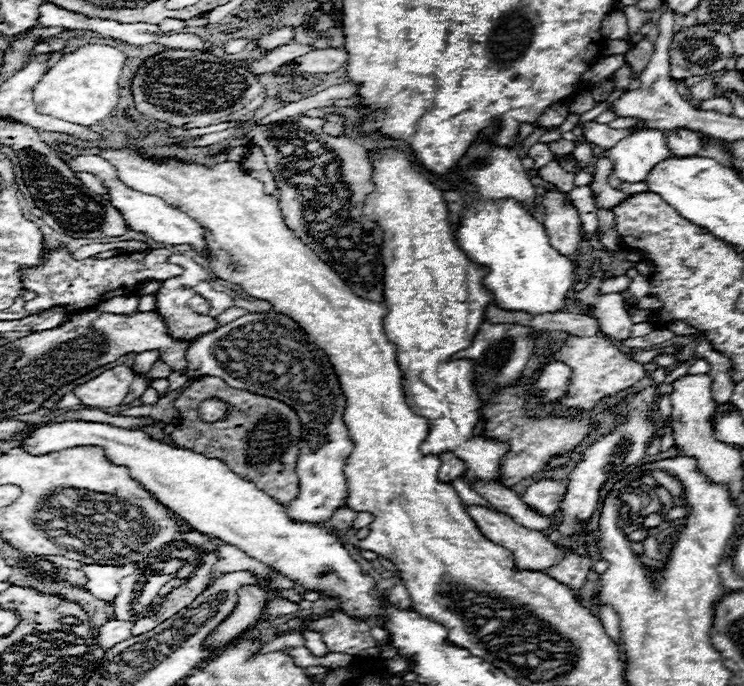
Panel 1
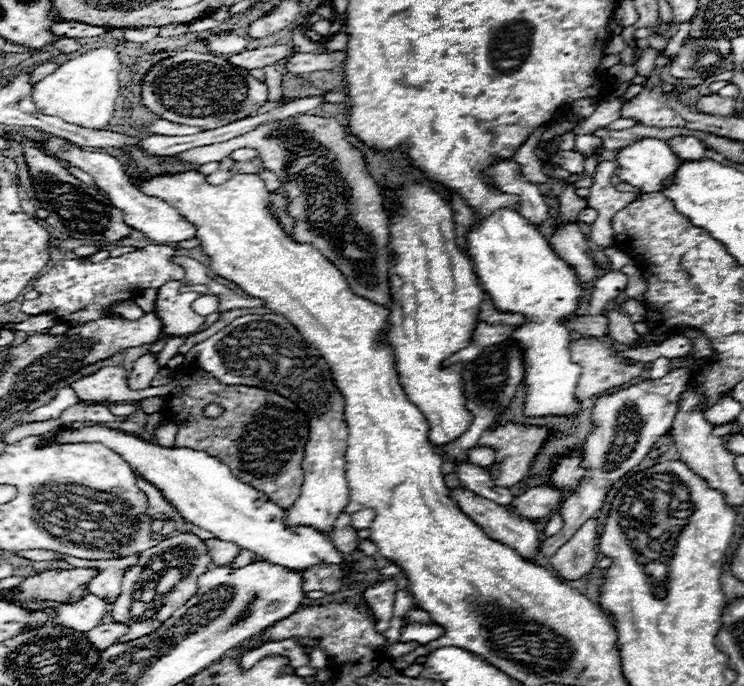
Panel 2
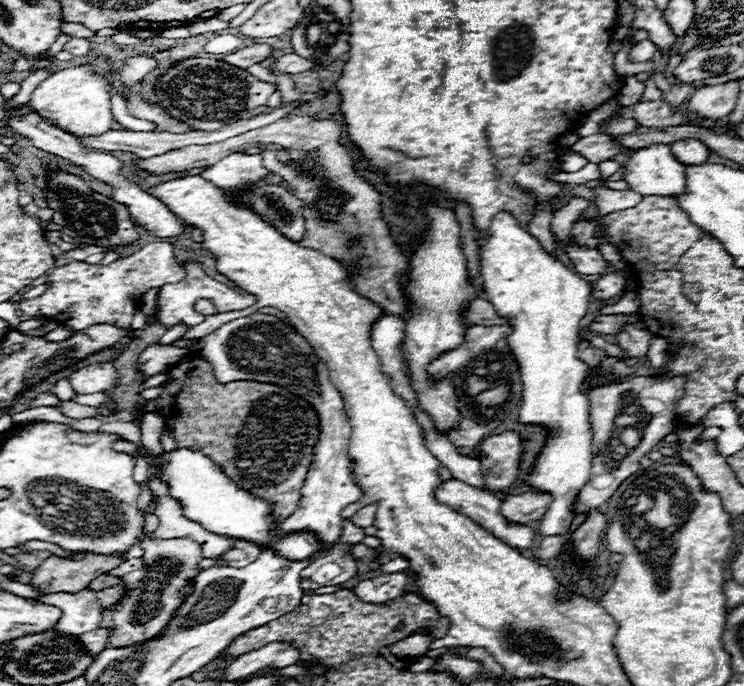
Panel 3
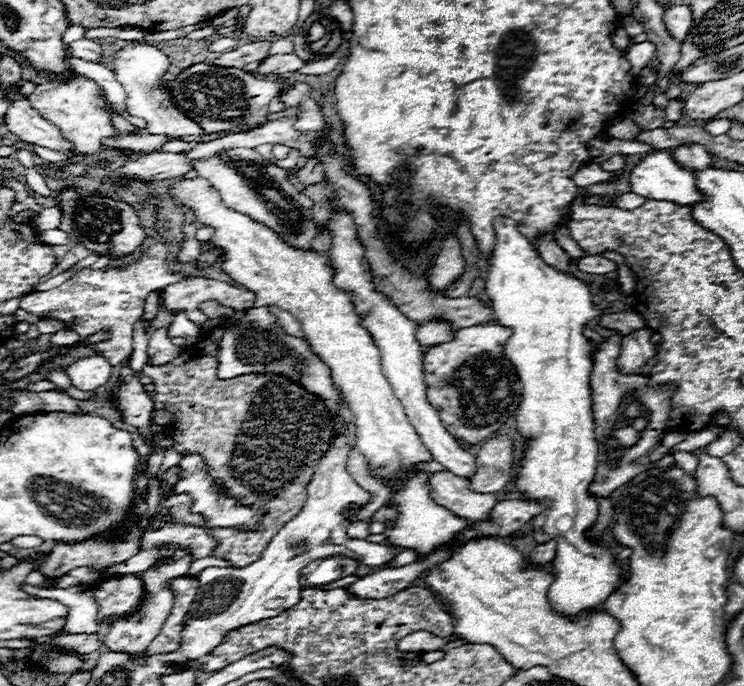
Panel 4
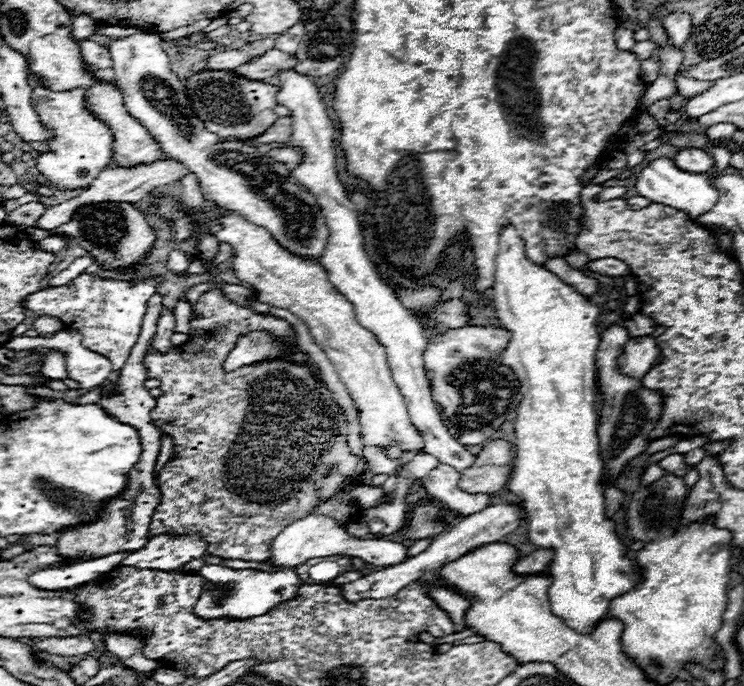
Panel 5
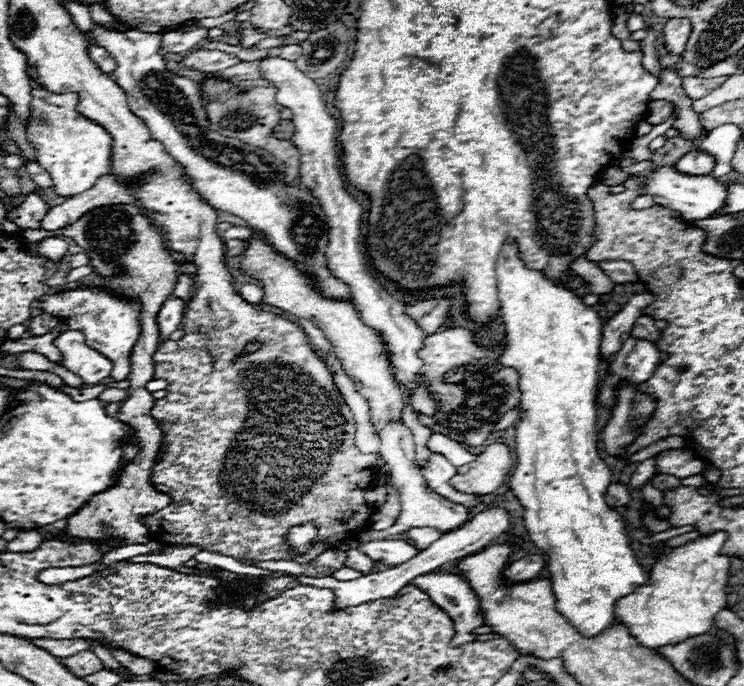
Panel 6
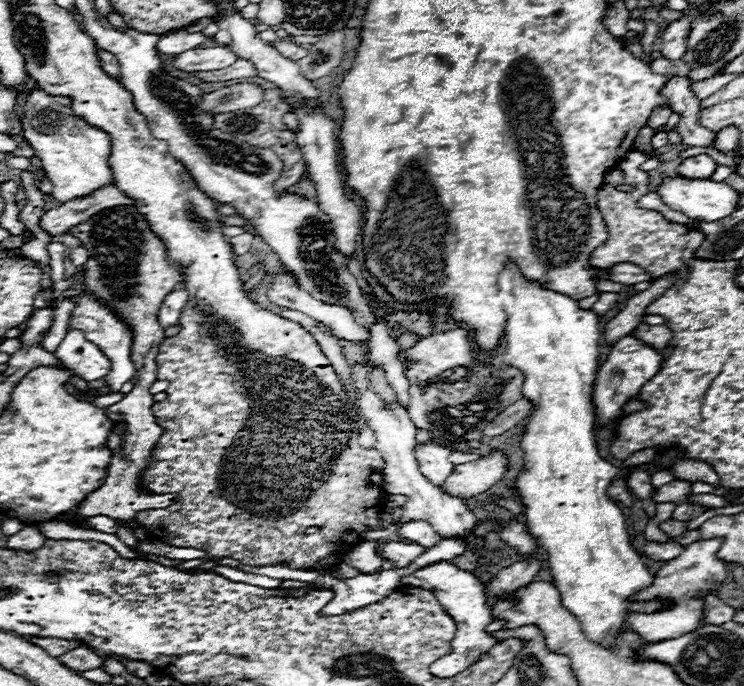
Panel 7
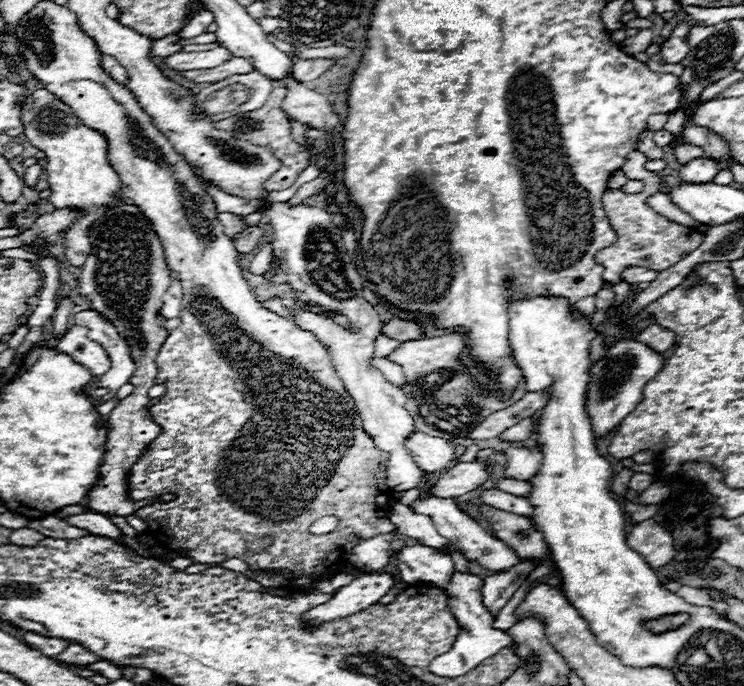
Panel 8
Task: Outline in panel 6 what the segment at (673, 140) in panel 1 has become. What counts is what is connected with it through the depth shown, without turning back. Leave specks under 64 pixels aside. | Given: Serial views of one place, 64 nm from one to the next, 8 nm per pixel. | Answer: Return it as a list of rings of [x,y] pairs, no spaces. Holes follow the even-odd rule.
[[[692,150],[688,154],[684,154],[678,164],[676,164],[676,170],[678,172],[684,172],[688,176],[704,176],[704,174],[710,174],[716,166],[716,160],[714,156],[706,154],[706,152],[698,152],[698,150]]]

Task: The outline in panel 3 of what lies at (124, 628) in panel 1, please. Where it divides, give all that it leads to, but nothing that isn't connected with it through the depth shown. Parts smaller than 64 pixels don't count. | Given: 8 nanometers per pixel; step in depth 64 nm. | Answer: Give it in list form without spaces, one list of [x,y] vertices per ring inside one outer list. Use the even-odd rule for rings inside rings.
[[[98,628],[98,630],[92,630],[92,632],[84,632],[78,636],[80,644],[86,648],[86,652],[90,654],[98,654],[106,648],[108,644],[108,636],[110,636],[110,630],[106,628]]]

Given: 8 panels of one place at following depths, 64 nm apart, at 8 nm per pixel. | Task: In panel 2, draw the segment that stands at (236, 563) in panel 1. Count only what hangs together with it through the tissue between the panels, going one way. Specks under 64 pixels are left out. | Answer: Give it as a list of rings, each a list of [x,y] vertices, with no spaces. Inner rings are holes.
[[[218,538],[202,540],[208,546],[208,556],[216,566],[230,566],[232,558],[238,554],[238,548],[232,542],[222,542]]]

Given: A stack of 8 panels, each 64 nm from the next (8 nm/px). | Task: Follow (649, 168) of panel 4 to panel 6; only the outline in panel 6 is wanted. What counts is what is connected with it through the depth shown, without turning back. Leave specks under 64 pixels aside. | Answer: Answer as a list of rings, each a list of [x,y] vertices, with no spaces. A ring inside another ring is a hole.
[[[674,168],[654,170],[646,180],[646,194],[652,194],[658,204],[666,206],[668,210],[680,212],[690,222],[714,218],[714,214],[726,204],[726,198],[728,198],[728,190],[720,180],[716,180],[712,176],[698,176],[698,178],[686,176]]]

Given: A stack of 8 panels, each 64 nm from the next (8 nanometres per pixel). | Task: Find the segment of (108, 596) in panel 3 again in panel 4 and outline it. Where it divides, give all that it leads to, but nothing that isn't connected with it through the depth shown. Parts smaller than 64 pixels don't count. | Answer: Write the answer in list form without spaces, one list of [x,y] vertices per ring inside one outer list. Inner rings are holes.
[[[138,574],[110,576],[92,586],[92,596],[98,604],[98,620],[124,618],[132,614],[144,598],[144,582]]]

